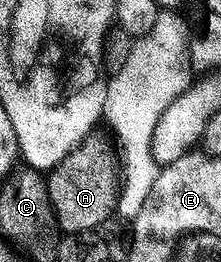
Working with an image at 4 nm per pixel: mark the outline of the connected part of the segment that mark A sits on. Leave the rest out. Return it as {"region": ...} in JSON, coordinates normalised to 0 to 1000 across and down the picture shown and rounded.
{"region":[[[389,523],[208,664],[208,679],[231,786],[290,893],[443,878],[466,866],[448,859],[525,824],[548,740],[548,599],[525,557],[502,557],[475,527]]]}

